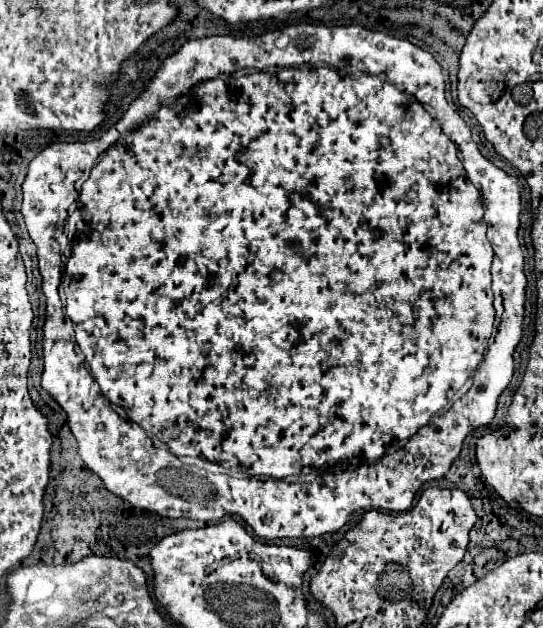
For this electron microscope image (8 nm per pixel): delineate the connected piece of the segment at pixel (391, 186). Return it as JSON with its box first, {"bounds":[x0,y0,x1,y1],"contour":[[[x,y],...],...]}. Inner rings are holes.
{"bounds":[22,22,526,541],"contour":[[[301,22],[301,23],[300,23],[300,24],[294,24],[294,25],[288,25],[288,26],[286,26],[286,27],[284,27],[284,28],[283,28],[283,29],[280,29],[280,30],[275,30],[275,31],[269,31],[269,32],[267,32],[267,33],[264,33],[264,35],[260,35],[260,37],[256,37],[256,38],[254,38],[254,41],[252,41],[252,39],[251,39],[251,38],[246,38],[246,37],[244,37],[244,36],[240,36],[240,37],[234,37],[234,35],[215,35],[215,36],[209,36],[209,37],[204,37],[204,38],[200,38],[200,39],[194,39],[194,41],[188,41],[188,43],[184,43],[184,45],[182,45],[182,47],[180,47],[180,51],[176,51],[176,53],[174,53],[174,55],[172,55],[172,57],[168,57],[168,59],[166,59],[166,61],[164,61],[164,63],[162,63],[162,69],[160,69],[160,71],[158,71],[158,73],[156,73],[156,77],[154,77],[154,79],[152,79],[152,81],[150,81],[150,83],[148,83],[148,87],[146,87],[146,89],[144,89],[144,91],[142,91],[142,93],[140,93],[140,95],[138,95],[138,99],[136,99],[136,101],[134,101],[134,103],[132,103],[132,105],[130,105],[130,107],[128,107],[128,111],[126,111],[126,113],[124,113],[124,117],[122,117],[122,119],[120,119],[120,121],[118,121],[118,123],[116,123],[116,125],[114,125],[114,127],[112,127],[112,129],[110,129],[110,131],[106,131],[106,133],[104,133],[104,135],[102,135],[102,137],[100,137],[100,141],[92,141],[92,143],[91,143],[91,142],[70,142],[70,143],[66,143],[66,142],[56,142],[56,143],[52,143],[52,145],[50,145],[50,147],[46,147],[46,149],[44,149],[44,151],[42,151],[42,153],[38,153],[38,155],[36,155],[36,157],[34,157],[34,159],[32,159],[32,163],[30,163],[30,167],[28,167],[28,175],[26,175],[26,181],[24,181],[24,185],[22,185],[22,189],[24,189],[24,201],[22,201],[22,215],[24,215],[24,221],[26,221],[26,229],[28,229],[28,233],[30,233],[30,237],[32,237],[32,241],[34,241],[34,245],[36,245],[36,247],[38,247],[38,269],[40,269],[40,275],[42,275],[42,291],[44,291],[44,295],[46,295],[46,323],[44,323],[44,371],[42,371],[42,387],[44,387],[44,389],[46,389],[46,391],[48,391],[48,393],[50,393],[50,395],[52,395],[52,397],[54,397],[54,401],[56,401],[56,403],[58,403],[58,405],[60,405],[60,407],[62,407],[62,409],[64,409],[64,411],[66,411],[66,415],[68,415],[68,425],[70,425],[70,429],[72,429],[72,433],[74,433],[74,437],[76,437],[76,441],[78,441],[78,453],[80,453],[80,457],[82,457],[82,461],[84,461],[84,463],[86,463],[86,467],[88,467],[88,469],[90,469],[90,471],[94,471],[94,473],[96,473],[96,475],[98,475],[98,477],[100,477],[100,479],[102,479],[102,481],[104,481],[104,485],[106,485],[106,489],[108,489],[108,491],[112,491],[112,493],[114,493],[114,495],[118,495],[118,497],[122,497],[122,499],[124,499],[124,501],[128,501],[128,503],[132,503],[132,505],[134,505],[134,507],[138,507],[138,509],[146,509],[146,511],[152,511],[152,513],[158,513],[158,515],[162,515],[162,517],[172,517],[172,519],[176,519],[176,517],[190,517],[190,519],[198,519],[198,521],[220,521],[220,519],[224,519],[224,517],[226,517],[226,515],[230,515],[230,517],[242,517],[242,521],[246,521],[246,523],[248,523],[248,525],[250,525],[250,527],[252,527],[252,529],[254,529],[254,533],[256,533],[256,535],[258,535],[258,537],[262,537],[262,539],[268,539],[268,541],[272,541],[272,539],[284,539],[284,537],[290,537],[290,539],[296,539],[296,537],[318,537],[318,535],[324,535],[324,533],[334,533],[334,531],[338,531],[338,529],[342,529],[342,527],[344,527],[344,525],[348,525],[348,523],[350,523],[350,521],[352,521],[352,517],[354,517],[354,513],[356,513],[356,511],[372,511],[372,509],[380,509],[380,511],[386,511],[386,513],[398,513],[398,511],[406,511],[406,509],[410,509],[410,507],[412,507],[412,501],[414,501],[414,497],[416,497],[416,493],[418,493],[418,489],[420,489],[420,487],[422,487],[422,485],[424,485],[424,483],[428,483],[428,481],[434,481],[434,479],[440,479],[440,477],[444,477],[444,475],[446,475],[446,473],[448,473],[448,469],[450,469],[450,465],[452,465],[452,463],[454,463],[454,459],[456,459],[456,457],[458,457],[458,453],[460,453],[460,449],[462,449],[462,441],[464,441],[464,439],[466,439],[466,435],[468,435],[468,433],[470,433],[470,431],[474,431],[474,429],[476,429],[476,427],[480,427],[480,425],[488,425],[488,423],[490,423],[490,421],[492,421],[492,417],[494,417],[494,413],[496,413],[496,405],[498,405],[498,397],[500,397],[500,395],[502,395],[502,391],[504,391],[504,389],[506,389],[506,387],[508,387],[508,383],[510,383],[510,379],[512,379],[512,373],[514,373],[514,349],[516,349],[516,345],[518,345],[518,343],[520,343],[520,339],[518,339],[518,327],[520,327],[520,325],[522,325],[522,319],[524,319],[524,287],[526,287],[526,277],[524,277],[524,271],[522,271],[522,267],[524,267],[524,255],[522,255],[522,249],[520,249],[520,243],[518,243],[518,227],[520,227],[520,211],[522,211],[522,207],[520,207],[520,190],[519,190],[519,181],[518,181],[518,178],[517,178],[517,177],[515,177],[515,176],[510,176],[510,175],[508,175],[508,173],[504,173],[504,171],[502,171],[502,169],[498,169],[498,167],[496,167],[496,165],[492,165],[492,163],[490,163],[490,161],[488,161],[488,159],[484,159],[484,157],[482,157],[482,153],[480,153],[480,151],[478,151],[478,145],[476,145],[476,143],[474,143],[474,141],[470,141],[470,139],[472,139],[472,133],[470,133],[470,125],[468,125],[468,121],[466,121],[466,119],[462,119],[462,117],[460,117],[460,115],[458,115],[458,111],[456,111],[456,109],[452,109],[452,107],[450,107],[450,105],[448,105],[448,101],[446,101],[446,95],[444,95],[444,77],[442,77],[442,69],[440,69],[440,65],[438,65],[438,61],[436,61],[436,59],[434,59],[434,57],[432,57],[432,53],[428,53],[428,51],[424,51],[424,49],[420,49],[420,47],[416,47],[416,45],[412,45],[412,43],[410,43],[410,41],[406,41],[406,39],[396,39],[396,37],[390,37],[390,35],[386,35],[386,33],[378,33],[378,31],[370,31],[370,29],[366,29],[366,28],[364,28],[364,27],[362,27],[362,26],[359,26],[359,25],[337,25],[337,26],[332,26],[332,27],[327,27],[327,26],[325,26],[325,25],[312,25],[312,24],[310,24],[310,23],[306,23],[306,22]],[[304,35],[308,35],[308,37],[312,37],[312,41],[314,41],[314,43],[312,43],[312,47],[310,47],[310,49],[306,49],[306,51],[302,51],[302,49],[298,49],[298,47],[302,47],[302,45],[304,45]],[[272,67],[278,67],[278,69],[284,69],[284,81],[280,81],[280,79],[278,79],[278,77],[276,77],[276,79],[274,79],[274,77],[270,77],[270,71],[265,71],[265,70],[266,70],[266,69],[272,69]],[[238,69],[254,69],[254,70],[256,70],[256,71],[258,71],[258,73],[252,73],[252,75],[242,75],[242,77],[234,77],[234,75],[232,75],[232,77],[218,77],[218,75],[222,75],[222,73],[224,73],[224,75],[230,75],[230,73],[238,73]],[[88,171],[90,171],[90,177],[88,177],[88,179],[86,179],[86,181],[84,181],[84,185],[82,185],[82,189],[80,189],[80,197],[78,197],[78,191],[76,191],[76,181],[78,181],[78,179],[80,179],[80,177],[82,177],[82,175],[84,175],[84,173],[88,173]],[[76,197],[78,197],[78,207],[76,207],[76,211],[74,211],[74,213],[72,213],[72,215],[70,215],[70,217],[68,217],[68,207],[70,207],[70,205],[72,205],[72,203],[74,203],[74,201],[76,201]],[[70,245],[72,245],[72,253],[70,253],[70,257],[68,257],[68,259],[66,259],[66,289],[63,289],[63,288],[62,288],[62,287],[59,287],[59,285],[60,285],[60,283],[61,283],[61,281],[62,281],[62,278],[63,278],[63,274],[62,274],[62,272],[64,272],[64,266],[65,266],[65,259],[64,259],[64,261],[62,261],[62,253],[67,253],[67,252],[68,252],[68,251],[69,251],[69,250],[70,250]],[[492,291],[498,291],[498,295],[500,295],[500,299],[502,299],[502,305],[504,305],[504,313],[502,313],[502,321],[500,321],[500,325],[498,325],[498,333],[496,333],[496,339],[494,339],[494,345],[490,345],[490,347],[488,347],[488,351],[486,351],[486,355],[484,355],[484,359],[482,359],[482,353],[484,353],[484,349],[486,349],[486,343],[488,343],[488,339],[490,339],[490,335],[492,335],[492,327],[494,327],[494,305],[492,305]],[[470,377],[472,377],[472,387],[470,387],[470,389],[468,389],[468,391],[466,391],[466,393],[464,393],[464,395],[462,395],[462,397],[460,397],[460,399],[458,399],[458,401],[456,401],[456,403],[452,403],[452,407],[450,407],[450,409],[444,409],[444,411],[440,411],[440,409],[442,409],[442,407],[444,407],[444,405],[446,405],[446,403],[448,403],[448,401],[450,401],[450,399],[452,399],[452,395],[454,395],[454,393],[456,393],[456,391],[458,391],[458,389],[460,389],[460,387],[462,387],[462,385],[464,385],[464,383],[466,383],[466,381],[468,381],[468,379],[470,379]],[[102,393],[104,393],[104,395],[106,395],[106,397],[108,397],[108,399],[110,399],[110,401],[112,401],[112,403],[114,403],[114,405],[118,405],[118,407],[120,407],[120,409],[124,409],[124,413],[126,413],[126,415],[128,415],[128,419],[132,419],[132,421],[134,421],[134,423],[132,423],[132,421],[128,421],[128,419],[124,419],[124,417],[120,417],[120,415],[118,415],[118,413],[116,413],[116,411],[114,411],[114,409],[112,409],[112,405],[110,405],[110,401],[108,401],[108,399],[106,399],[106,397],[104,397],[104,395],[102,395]],[[306,465],[310,465],[310,467],[311,467],[311,468],[312,468],[312,469],[313,469],[313,470],[315,470],[315,471],[312,471],[312,473],[310,473],[310,475],[302,475],[302,477],[300,477],[300,481],[272,481],[272,479],[270,479],[270,481],[264,481],[264,477],[269,477],[269,478],[273,478],[273,479],[278,479],[278,480],[280,480],[280,479],[284,479],[284,478],[286,478],[286,477],[294,477],[294,473],[300,473],[300,469],[306,469]]]}

